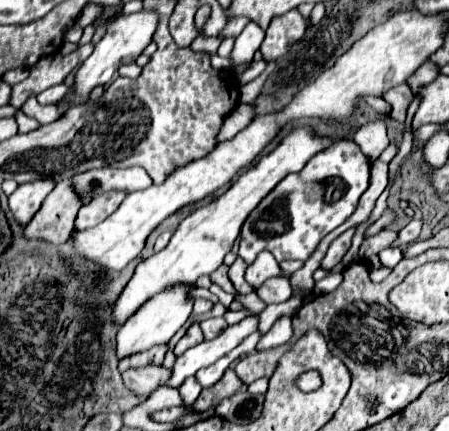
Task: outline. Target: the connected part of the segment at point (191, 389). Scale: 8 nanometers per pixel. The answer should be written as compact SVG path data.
M197 378L185 380L185 384L183 384L183 388L179 388L179 392L181 392L181 396L183 396L185 406L189 406L189 404L193 404L193 402L197 400L197 396L199 396L199 392L201 392L201 384L197 382Z

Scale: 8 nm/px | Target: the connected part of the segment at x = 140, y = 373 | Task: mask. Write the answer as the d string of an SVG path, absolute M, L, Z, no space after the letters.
M155 365L131 368L131 370L125 370L121 374L123 382L127 384L127 388L133 390L135 394L143 394L143 396L153 394L157 388L165 385L170 375L171 369Z

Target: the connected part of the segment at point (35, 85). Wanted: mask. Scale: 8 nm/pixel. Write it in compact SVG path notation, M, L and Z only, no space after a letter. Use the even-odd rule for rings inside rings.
M93 42L73 50L69 54L55 52L51 56L45 56L43 60L39 60L39 64L35 64L31 68L31 76L27 80L23 80L21 84L15 84L11 88L9 106L21 108L29 96L37 96L43 88L63 82L67 78L67 74L73 72L75 66L83 64L91 56L91 52L93 52Z

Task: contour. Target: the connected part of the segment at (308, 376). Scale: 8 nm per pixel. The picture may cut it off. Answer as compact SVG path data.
M305 372L305 374L297 380L297 384L299 384L299 388L301 388L303 392L313 392L313 390L317 390L317 388L321 386L321 376L319 376L319 372Z

